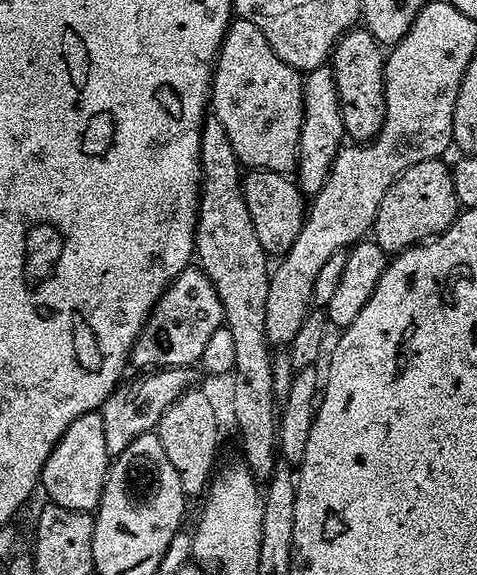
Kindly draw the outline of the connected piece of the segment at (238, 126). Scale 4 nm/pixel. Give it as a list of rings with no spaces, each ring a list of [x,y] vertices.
[[[237,17],[228,24],[212,71],[210,110],[222,128],[226,128],[230,148],[234,148],[234,156],[241,167],[286,175],[291,175],[297,169],[300,129],[304,119],[304,79],[301,71],[283,62],[272,51],[266,36],[262,36],[262,32],[258,32],[250,20]]]

